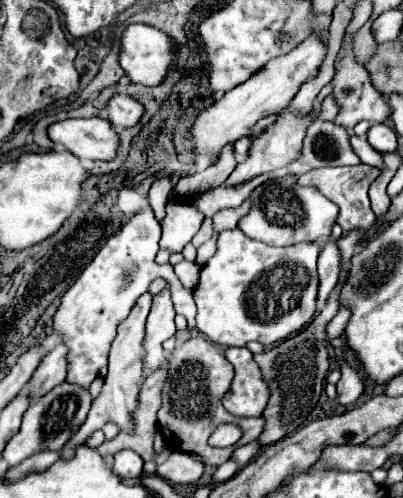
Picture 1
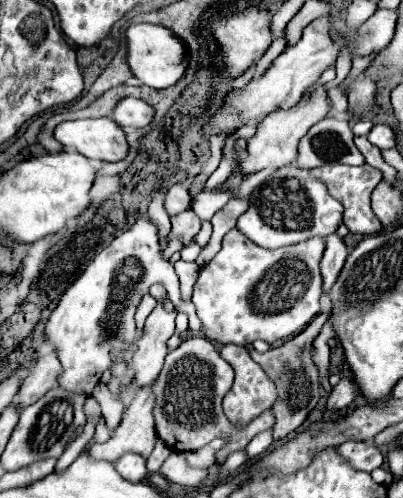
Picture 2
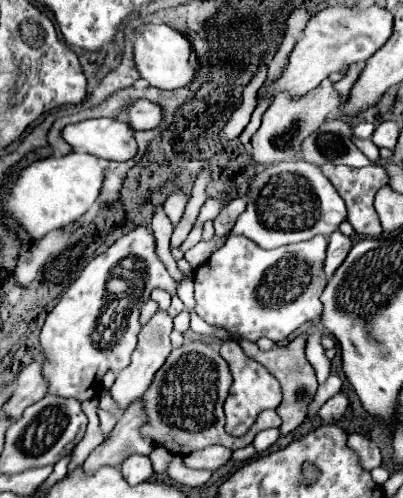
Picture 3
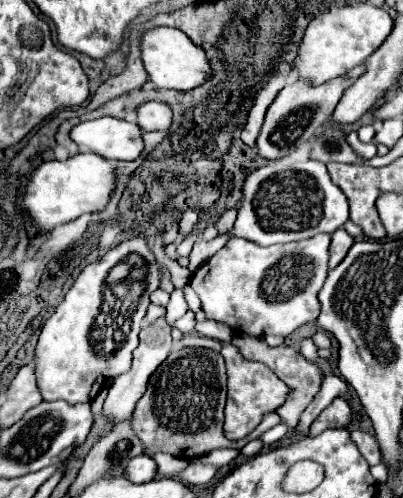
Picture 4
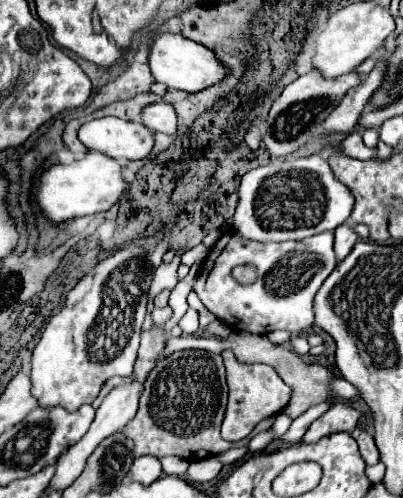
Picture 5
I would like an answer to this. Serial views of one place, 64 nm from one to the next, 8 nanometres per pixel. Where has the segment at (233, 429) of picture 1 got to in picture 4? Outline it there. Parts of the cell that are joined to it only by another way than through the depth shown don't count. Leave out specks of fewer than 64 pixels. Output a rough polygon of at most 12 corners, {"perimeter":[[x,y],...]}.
{"perimeter":[[214,450],[196,460],[226,466],[240,450]]}

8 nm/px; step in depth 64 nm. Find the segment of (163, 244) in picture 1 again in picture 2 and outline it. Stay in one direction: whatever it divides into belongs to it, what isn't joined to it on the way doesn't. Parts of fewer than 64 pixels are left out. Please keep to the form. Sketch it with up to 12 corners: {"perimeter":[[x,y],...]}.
{"perimeter":[[188,210],[172,218],[168,238],[188,244],[200,230],[200,218]]}

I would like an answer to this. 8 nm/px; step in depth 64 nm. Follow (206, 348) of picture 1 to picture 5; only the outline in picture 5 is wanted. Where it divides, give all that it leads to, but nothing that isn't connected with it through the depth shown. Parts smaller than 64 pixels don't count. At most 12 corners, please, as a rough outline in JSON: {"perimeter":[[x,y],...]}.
{"perimeter":[[220,354],[156,362],[122,428],[134,458],[188,462],[246,446],[222,440]]}

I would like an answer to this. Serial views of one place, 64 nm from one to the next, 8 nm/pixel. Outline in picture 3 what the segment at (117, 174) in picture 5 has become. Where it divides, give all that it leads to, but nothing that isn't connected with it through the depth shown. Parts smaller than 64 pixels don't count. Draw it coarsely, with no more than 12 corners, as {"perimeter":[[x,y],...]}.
{"perimeter":[[86,152],[38,160],[2,198],[34,240],[76,222],[106,164]]}

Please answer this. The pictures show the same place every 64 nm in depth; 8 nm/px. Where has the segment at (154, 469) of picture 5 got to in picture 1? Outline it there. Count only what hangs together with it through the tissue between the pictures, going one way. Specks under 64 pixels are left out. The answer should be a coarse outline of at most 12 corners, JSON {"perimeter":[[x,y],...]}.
{"perimeter":[[132,450],[114,456],[120,478],[140,478],[144,460]]}

